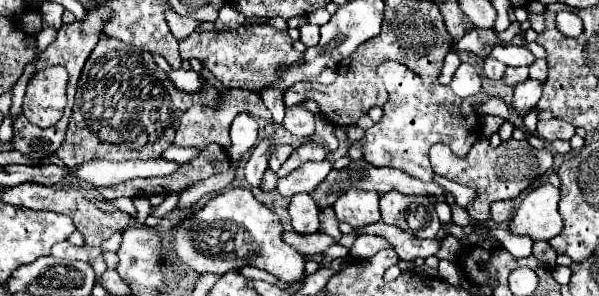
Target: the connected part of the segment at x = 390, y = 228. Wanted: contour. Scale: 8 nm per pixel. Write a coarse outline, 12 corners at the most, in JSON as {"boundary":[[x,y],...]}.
{"boundary":[[385,222],[355,228],[383,236],[401,260],[435,256],[441,240],[421,240]]}

